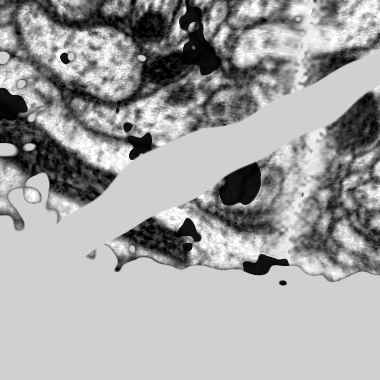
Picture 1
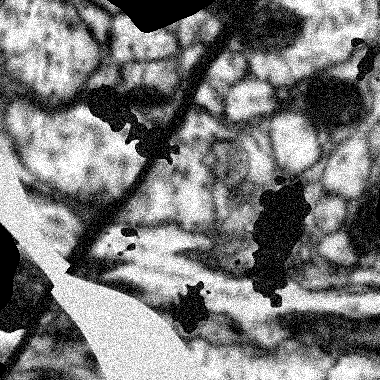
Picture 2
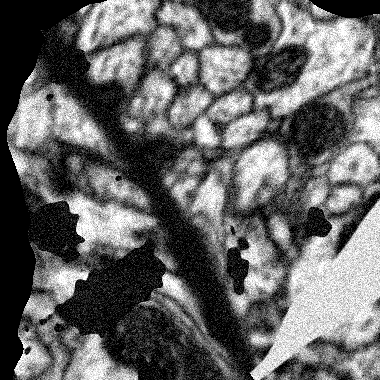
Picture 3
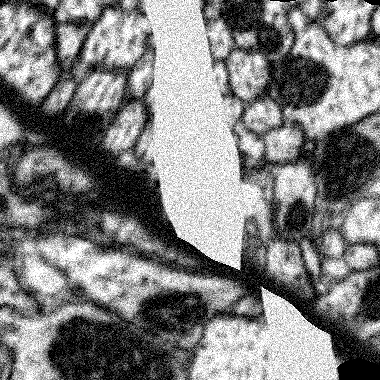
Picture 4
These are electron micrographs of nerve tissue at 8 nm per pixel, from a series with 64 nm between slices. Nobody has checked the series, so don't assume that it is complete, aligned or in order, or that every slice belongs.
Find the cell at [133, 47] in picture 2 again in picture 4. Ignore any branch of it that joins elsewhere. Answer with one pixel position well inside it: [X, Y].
[121, 37]

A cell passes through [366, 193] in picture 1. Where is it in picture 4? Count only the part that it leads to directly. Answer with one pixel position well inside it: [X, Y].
[359, 258]

